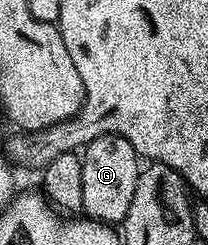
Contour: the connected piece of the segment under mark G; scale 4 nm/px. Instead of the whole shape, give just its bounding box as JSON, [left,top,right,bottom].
[80,135,143,225]

